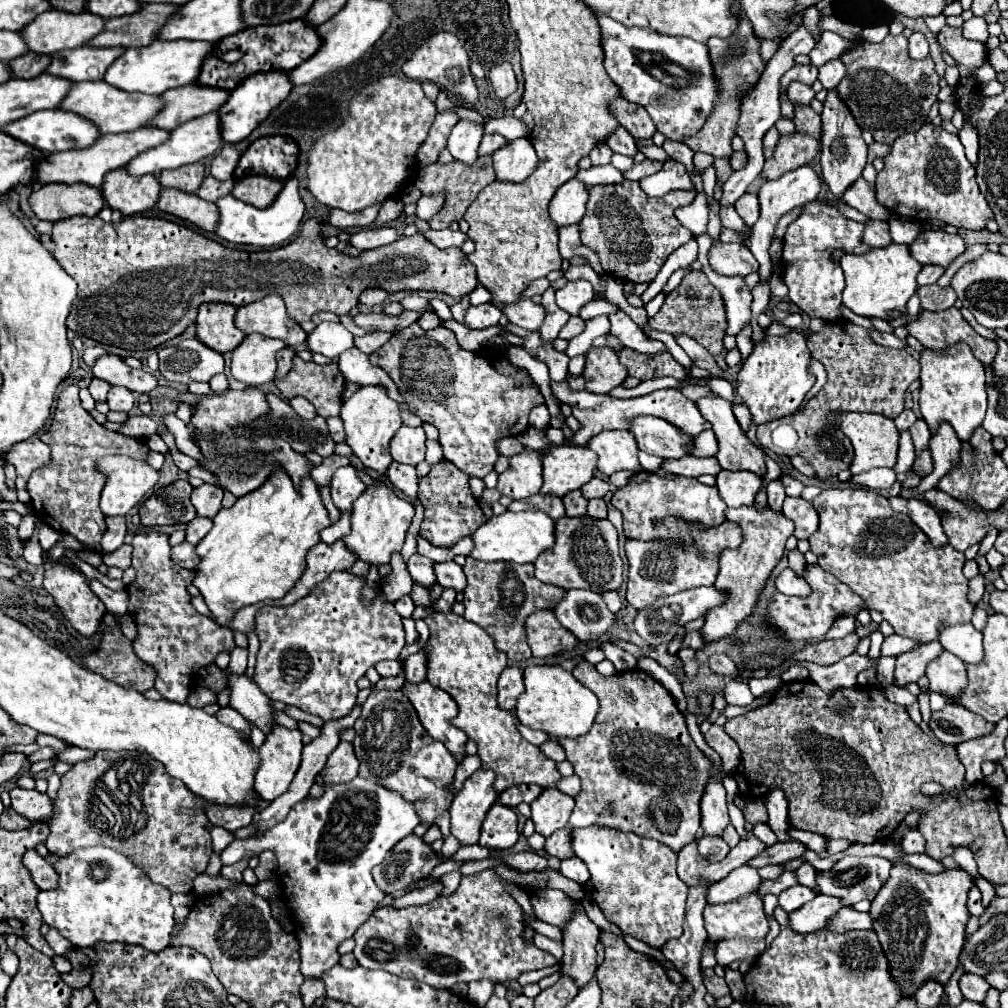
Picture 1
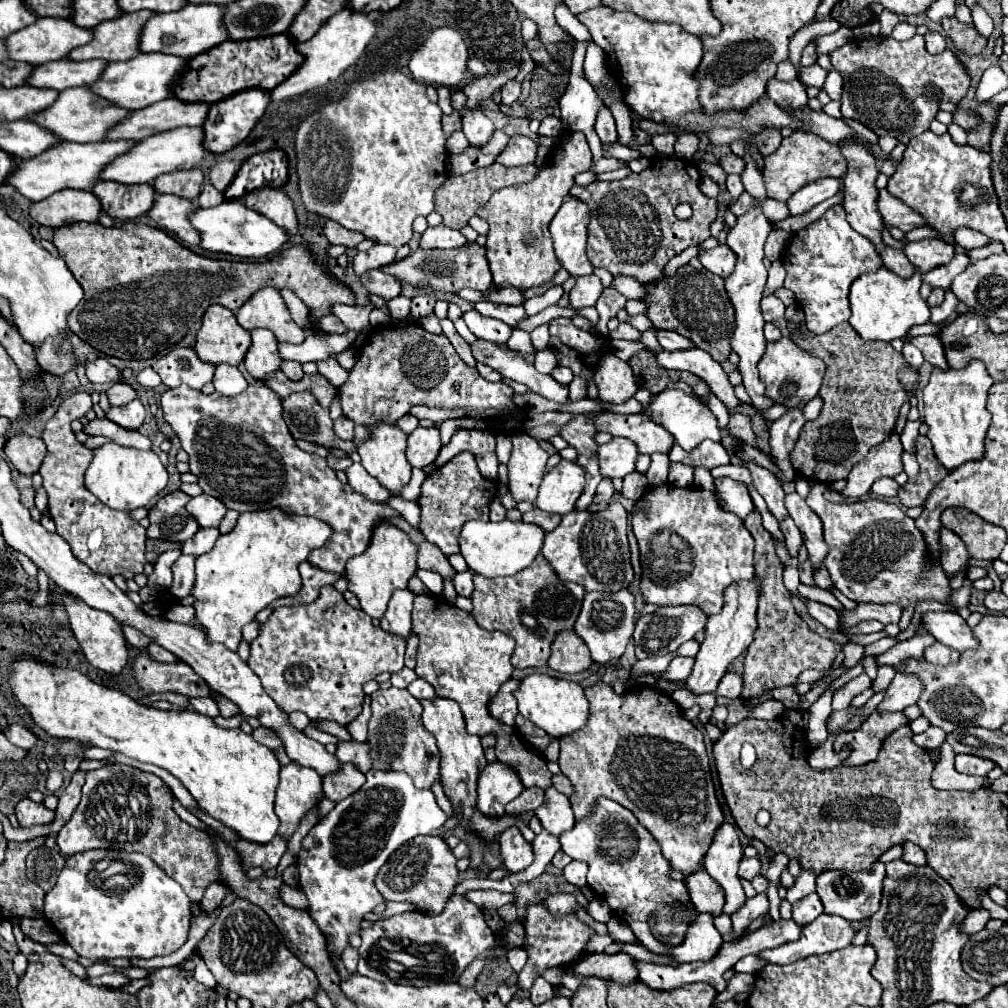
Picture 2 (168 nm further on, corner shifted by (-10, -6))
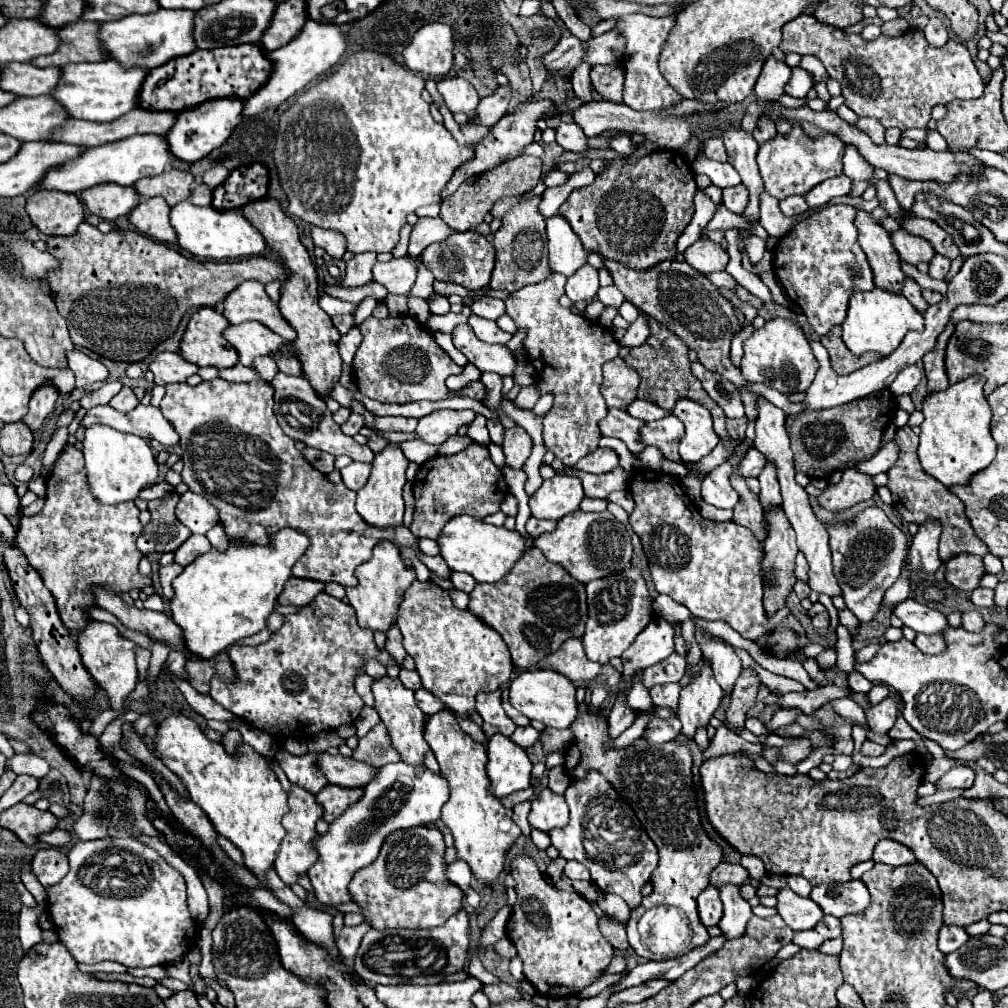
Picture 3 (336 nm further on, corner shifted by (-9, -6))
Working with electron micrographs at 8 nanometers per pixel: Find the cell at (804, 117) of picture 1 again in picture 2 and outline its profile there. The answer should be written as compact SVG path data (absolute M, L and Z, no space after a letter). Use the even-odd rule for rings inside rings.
M771 78L771 82L767 82L767 96L773 102L777 102L779 108L783 108L785 112L807 108L807 102L809 102L805 86L799 80L781 82L777 78Z

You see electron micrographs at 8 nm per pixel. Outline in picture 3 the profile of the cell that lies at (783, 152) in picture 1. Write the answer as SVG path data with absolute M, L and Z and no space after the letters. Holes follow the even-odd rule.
M792 126L788 134L776 134L770 142L764 142L758 148L758 168L764 180L764 190L782 200L792 194L808 194L822 180L842 174L842 154L844 144L834 134L822 138L810 138L800 126Z

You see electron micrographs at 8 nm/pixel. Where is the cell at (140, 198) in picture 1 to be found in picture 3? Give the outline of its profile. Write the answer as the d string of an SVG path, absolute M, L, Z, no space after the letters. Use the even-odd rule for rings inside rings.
M96 184L78 194L86 210L100 216L102 220L116 220L128 216L132 208L140 202L140 194L130 186L122 188L118 184Z

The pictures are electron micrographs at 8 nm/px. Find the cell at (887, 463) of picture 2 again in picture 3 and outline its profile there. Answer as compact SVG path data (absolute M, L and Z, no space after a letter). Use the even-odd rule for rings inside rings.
M848 468L838 484L826 486L818 496L818 504L830 512L844 512L846 508L872 498L874 492L876 488L870 482L870 476L856 472L856 468Z

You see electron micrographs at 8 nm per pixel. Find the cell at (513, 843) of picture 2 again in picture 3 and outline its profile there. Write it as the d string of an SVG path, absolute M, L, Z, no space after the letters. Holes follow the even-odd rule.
M516 856L512 862L512 878L516 880L518 902L512 908L510 924L506 926L508 938L514 942L518 956L524 962L526 980L538 990L538 994L548 998L568 998L580 994L586 986L596 982L596 976L608 968L614 958L614 946L600 934L598 916L590 902L576 892L564 892L546 882L538 866L530 856Z

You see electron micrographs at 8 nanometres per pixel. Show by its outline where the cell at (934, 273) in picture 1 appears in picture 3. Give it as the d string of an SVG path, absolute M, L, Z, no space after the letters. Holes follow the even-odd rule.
M934 256L934 258L930 260L930 270L928 270L928 274L930 274L932 278L944 280L946 274L948 274L948 270L950 270L950 258L946 258L946 256Z

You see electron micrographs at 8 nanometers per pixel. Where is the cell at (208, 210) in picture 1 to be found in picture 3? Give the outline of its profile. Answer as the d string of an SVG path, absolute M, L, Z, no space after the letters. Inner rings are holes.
M156 196L156 198L142 200L130 212L128 222L144 236L150 236L158 242L174 244L176 234L174 234L174 228L170 226L168 214L170 214L170 206L166 204L166 200L162 196Z

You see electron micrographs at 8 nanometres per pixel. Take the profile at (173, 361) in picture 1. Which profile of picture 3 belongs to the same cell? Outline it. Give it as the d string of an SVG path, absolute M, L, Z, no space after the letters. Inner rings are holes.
M162 352L150 362L154 384L166 386L168 382L186 382L188 376L198 372L198 366L186 362L178 352Z

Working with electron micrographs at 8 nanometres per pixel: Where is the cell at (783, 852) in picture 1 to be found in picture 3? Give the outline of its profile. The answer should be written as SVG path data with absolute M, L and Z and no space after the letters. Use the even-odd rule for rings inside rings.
M720 862L720 866L716 866L710 872L710 886L720 888L722 884L736 884L740 886L742 882L746 882L748 872L740 866L740 864L730 864L730 862Z

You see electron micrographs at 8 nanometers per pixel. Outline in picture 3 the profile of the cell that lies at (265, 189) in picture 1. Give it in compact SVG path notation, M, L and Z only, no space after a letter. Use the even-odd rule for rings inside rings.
M264 198L258 202L250 202L242 208L242 214L252 226L256 226L258 232L262 232L268 248L276 250L282 264L288 268L286 282L282 282L282 300L278 302L284 320L298 334L296 340L290 342L288 346L290 346L290 350L298 350L298 360L302 362L302 376L306 376L306 380L310 382L314 392L320 398L328 398L334 384L340 380L340 374L342 374L342 360L338 354L340 332L334 328L330 316L318 304L318 276L316 276L314 264L310 260L310 254L298 240L298 228L292 222L292 218L288 218L282 212L278 200Z

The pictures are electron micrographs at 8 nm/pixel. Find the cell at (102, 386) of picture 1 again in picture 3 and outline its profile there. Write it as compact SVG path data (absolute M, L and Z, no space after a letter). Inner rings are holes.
M124 386L124 388L110 400L110 406L112 406L114 410L118 410L118 412L130 412L130 410L134 410L138 404L140 404L138 398L134 396L132 388L128 388L128 386Z

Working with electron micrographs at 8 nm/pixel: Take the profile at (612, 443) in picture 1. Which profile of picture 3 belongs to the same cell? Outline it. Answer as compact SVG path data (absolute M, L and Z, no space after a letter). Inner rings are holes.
M598 448L598 450L594 450L594 454L580 458L580 462L576 462L572 468L582 470L582 472L590 472L590 474L606 474L606 472L614 470L616 466L618 466L616 452L612 452L608 448Z

